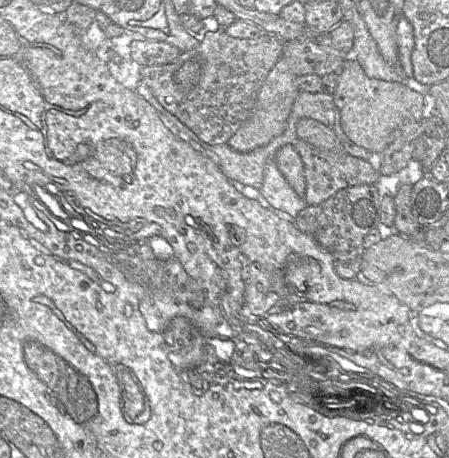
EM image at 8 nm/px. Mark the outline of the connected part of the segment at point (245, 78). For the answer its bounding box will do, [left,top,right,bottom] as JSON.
[140,28,284,145]

